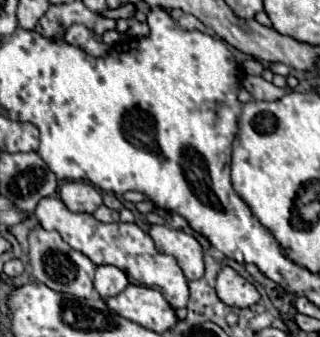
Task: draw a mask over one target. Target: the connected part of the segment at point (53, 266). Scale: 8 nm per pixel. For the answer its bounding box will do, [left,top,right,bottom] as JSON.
[28,225,96,297]

